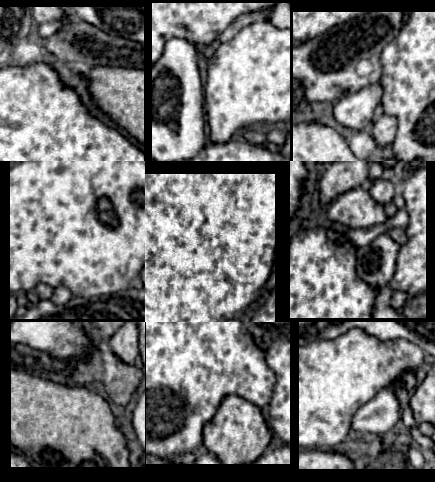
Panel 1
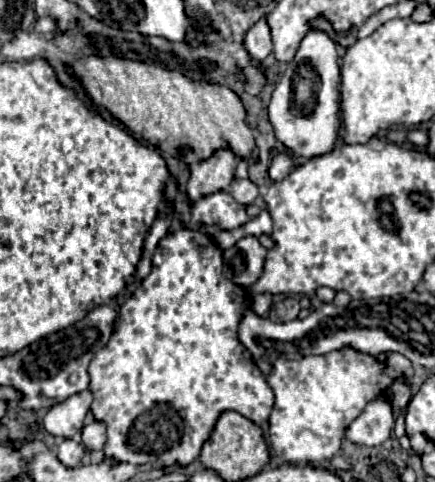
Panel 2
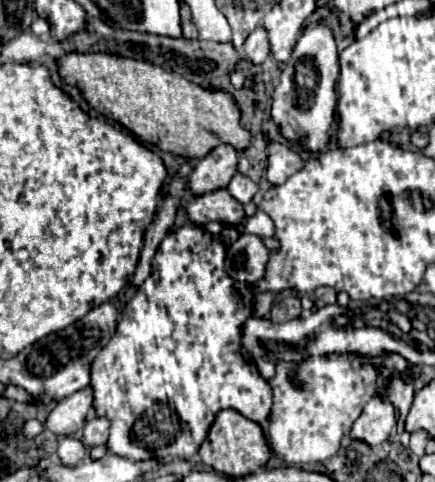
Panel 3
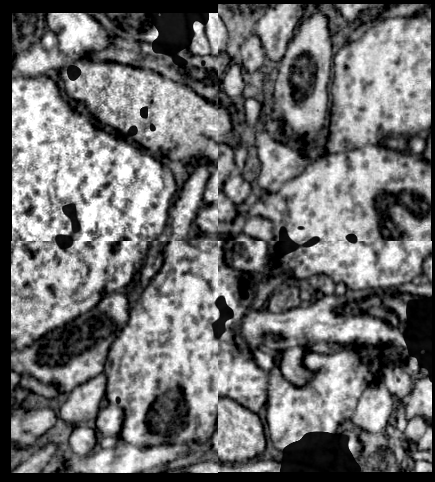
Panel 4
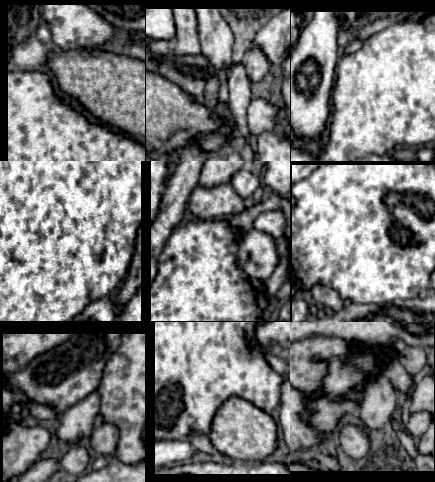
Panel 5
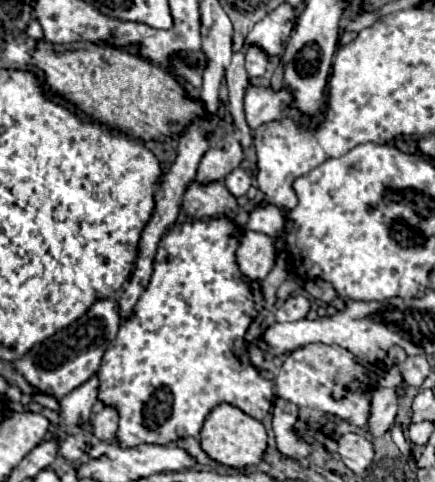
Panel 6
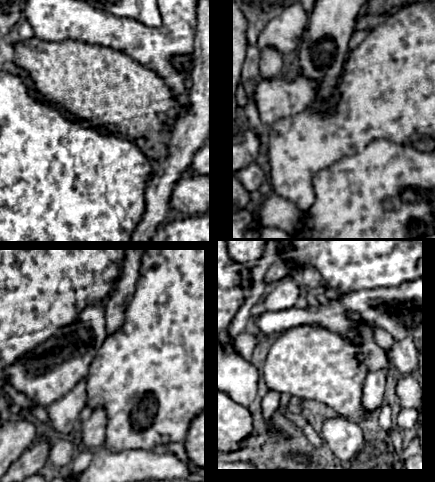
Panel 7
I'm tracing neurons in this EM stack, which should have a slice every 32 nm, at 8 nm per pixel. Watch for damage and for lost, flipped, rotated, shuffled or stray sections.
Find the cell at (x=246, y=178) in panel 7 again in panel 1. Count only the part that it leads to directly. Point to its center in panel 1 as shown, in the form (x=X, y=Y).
(x=382, y=191)

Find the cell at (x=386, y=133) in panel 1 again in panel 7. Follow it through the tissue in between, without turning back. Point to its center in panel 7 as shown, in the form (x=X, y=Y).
(x=94, y=431)

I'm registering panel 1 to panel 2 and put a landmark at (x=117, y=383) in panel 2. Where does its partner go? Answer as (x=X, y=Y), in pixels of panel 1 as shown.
(x=409, y=73)

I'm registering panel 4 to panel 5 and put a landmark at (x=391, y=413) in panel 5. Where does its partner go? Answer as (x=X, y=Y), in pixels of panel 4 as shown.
(x=389, y=415)

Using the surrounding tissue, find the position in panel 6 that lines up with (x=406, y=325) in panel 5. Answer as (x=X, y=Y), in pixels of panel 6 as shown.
(x=407, y=337)

